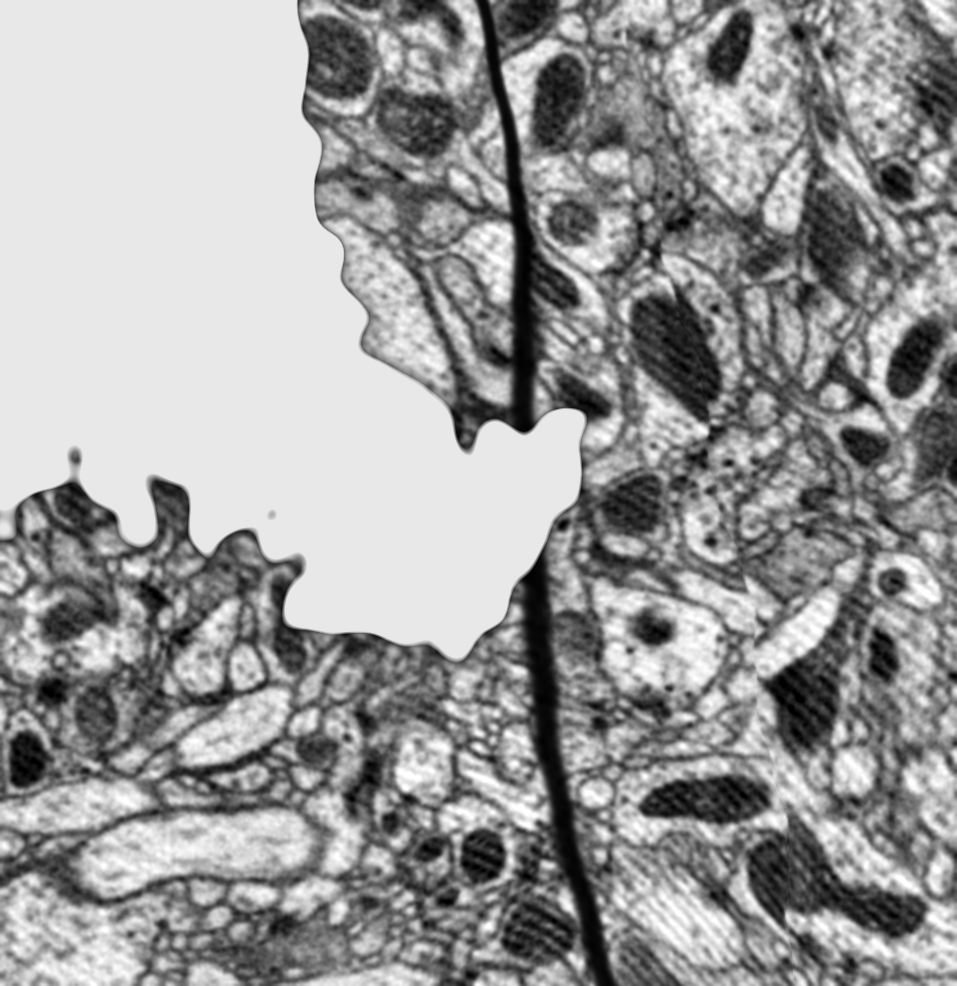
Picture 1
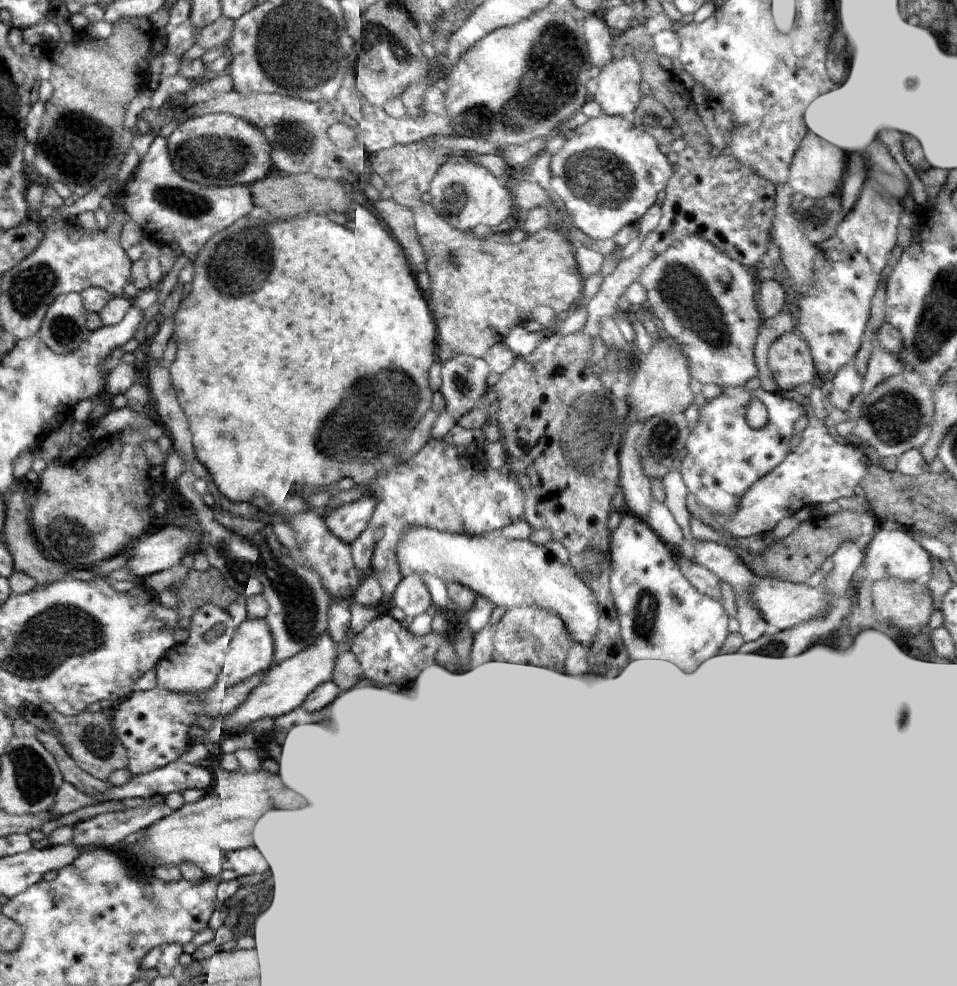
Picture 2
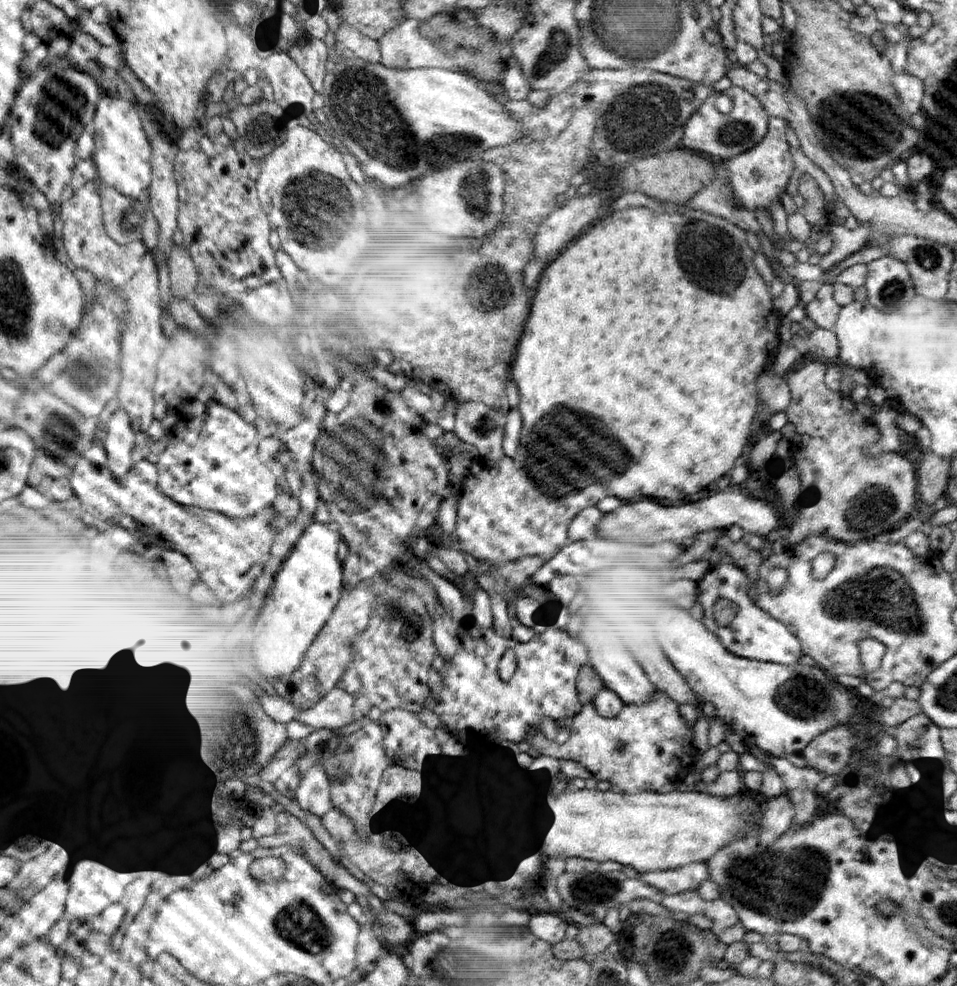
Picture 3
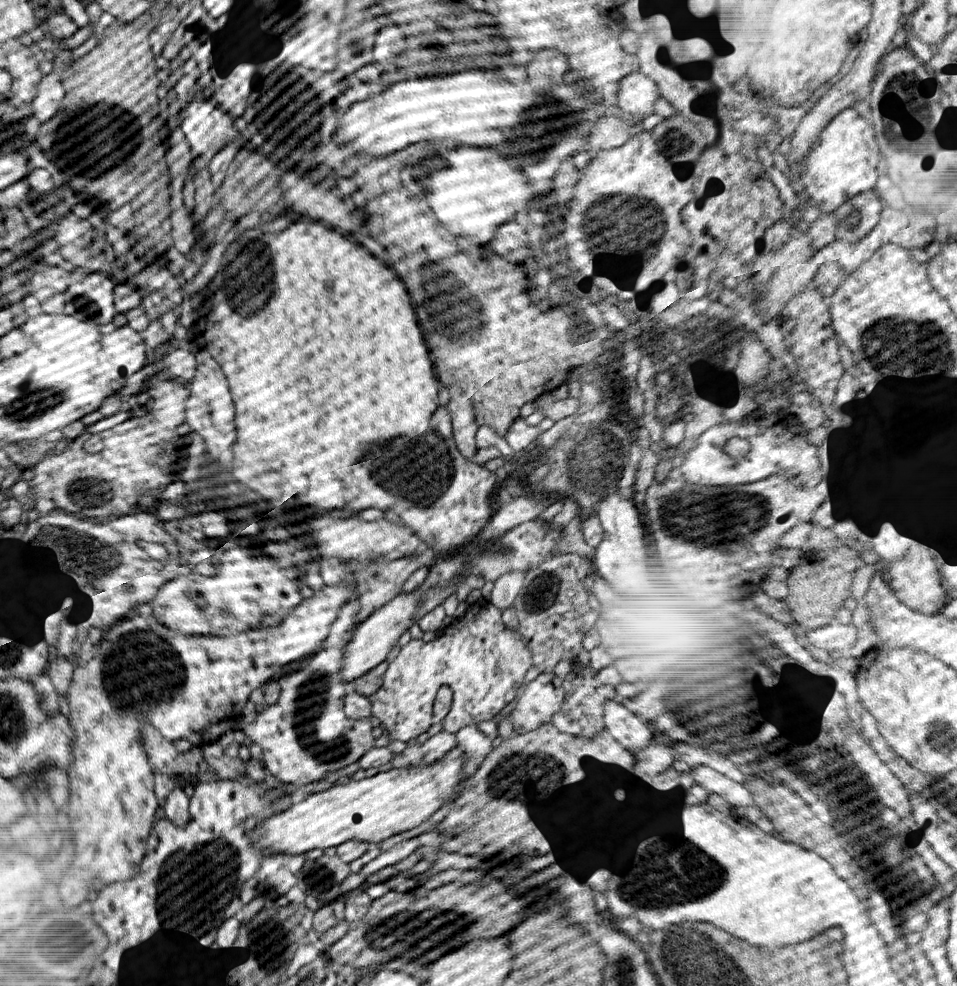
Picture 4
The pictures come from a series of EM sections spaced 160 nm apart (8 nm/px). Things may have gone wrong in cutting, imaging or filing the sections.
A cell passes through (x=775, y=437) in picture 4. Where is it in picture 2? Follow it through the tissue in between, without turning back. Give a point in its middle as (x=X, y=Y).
(x=726, y=455)

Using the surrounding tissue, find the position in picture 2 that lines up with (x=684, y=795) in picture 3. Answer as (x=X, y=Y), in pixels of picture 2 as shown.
(x=263, y=777)

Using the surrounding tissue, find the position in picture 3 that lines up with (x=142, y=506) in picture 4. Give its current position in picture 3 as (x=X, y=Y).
(x=806, y=528)

